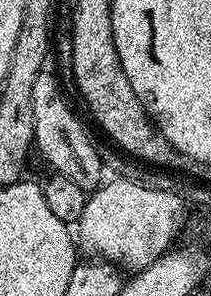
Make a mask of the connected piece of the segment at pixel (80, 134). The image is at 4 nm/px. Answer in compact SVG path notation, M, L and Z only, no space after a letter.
M43 70L33 81L33 133L35 134L34 150L51 166L50 170L57 175L69 177L76 185L81 185L85 192L92 192L104 182L103 159L95 148L89 132L83 128L81 120L75 116L73 108L67 104L59 83L50 75L50 70Z

